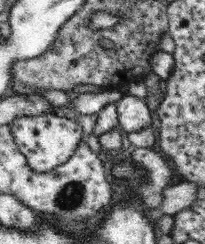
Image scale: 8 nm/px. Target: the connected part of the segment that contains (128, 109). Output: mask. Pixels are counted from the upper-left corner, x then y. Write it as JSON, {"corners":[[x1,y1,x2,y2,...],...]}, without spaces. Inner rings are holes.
{"corners":[[125,95,117,104,118,122,124,132,139,132,151,127,151,110,145,100]]}

